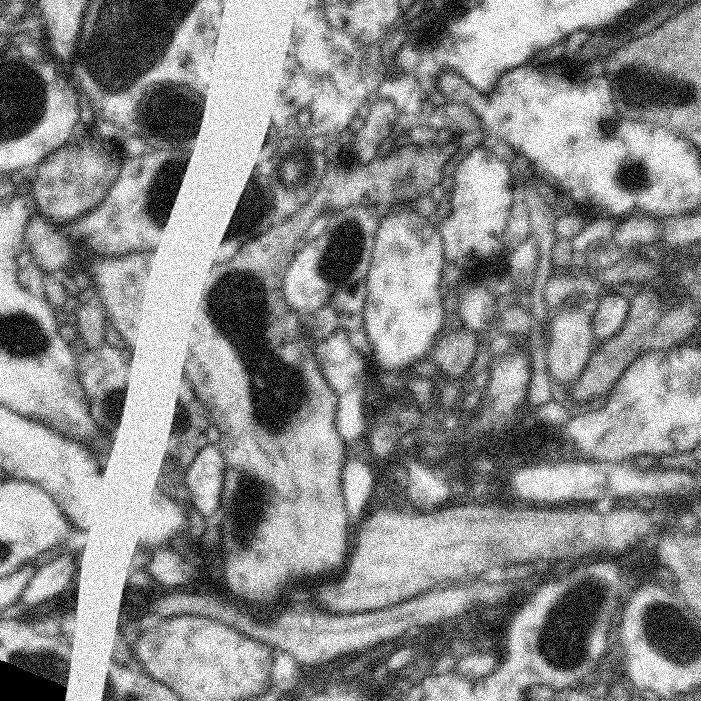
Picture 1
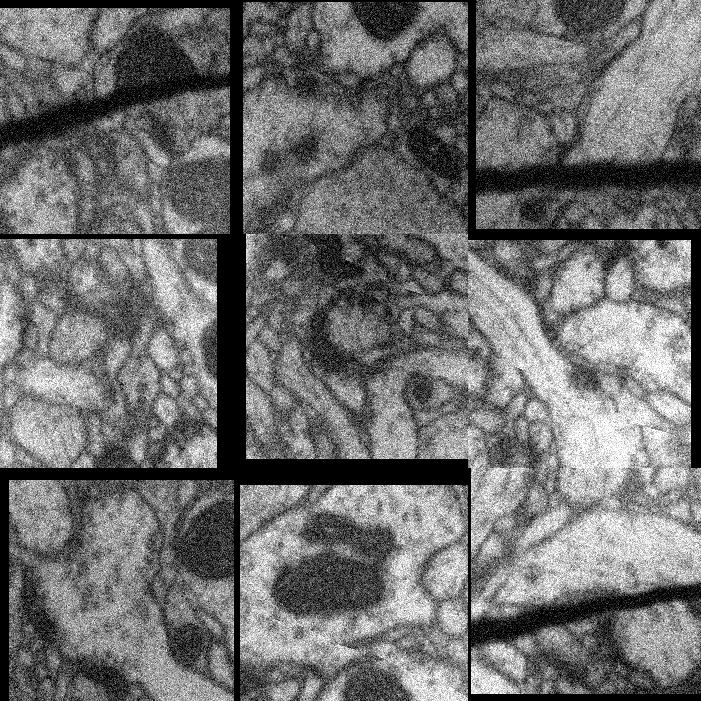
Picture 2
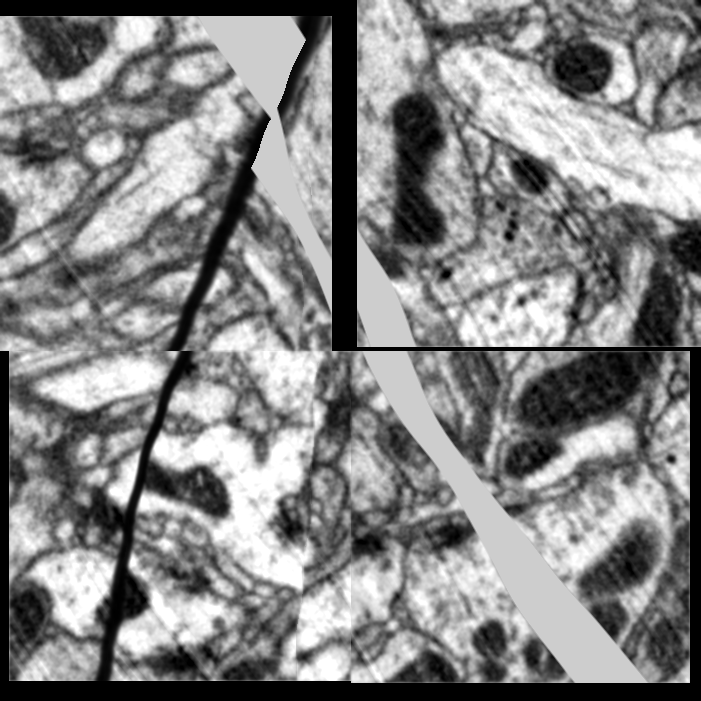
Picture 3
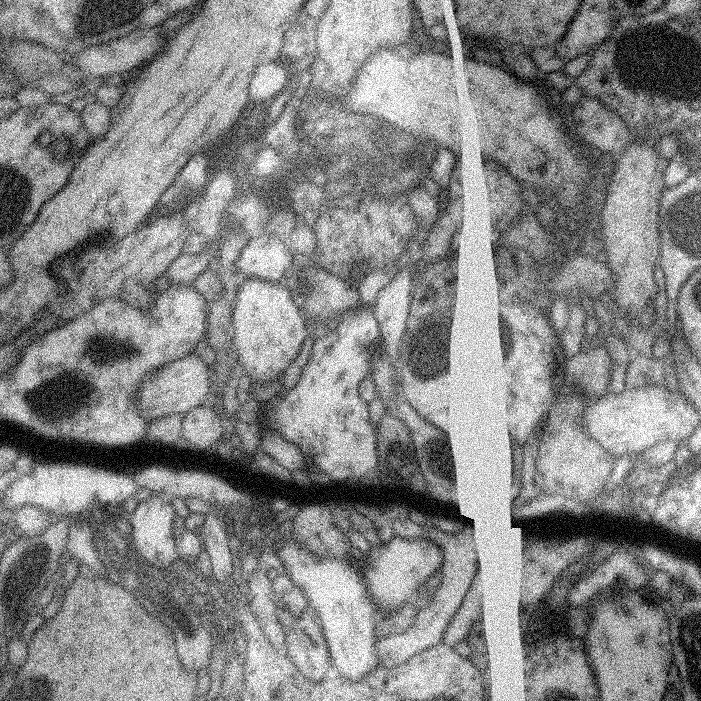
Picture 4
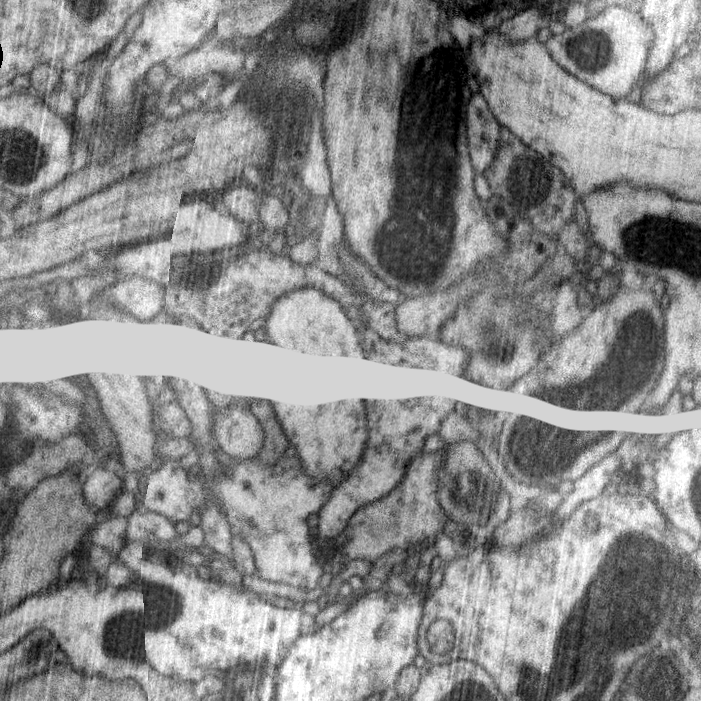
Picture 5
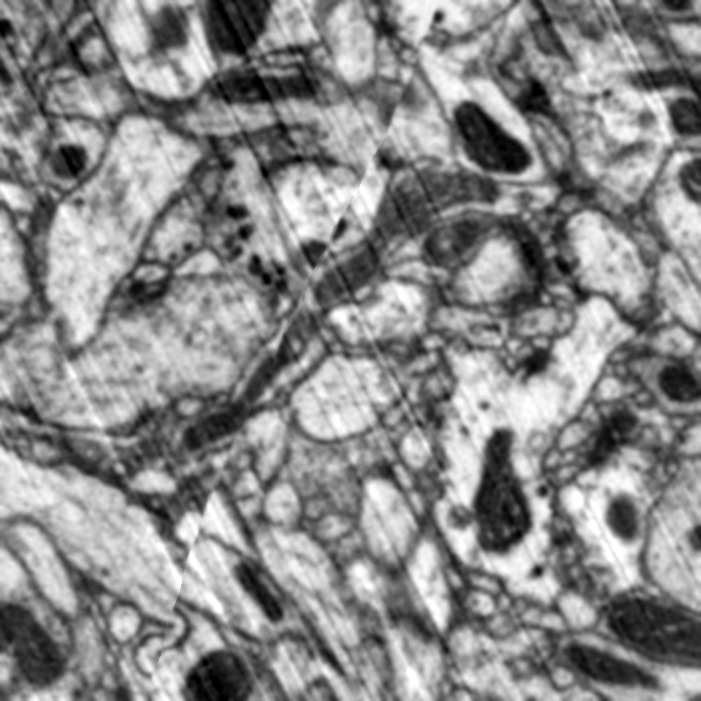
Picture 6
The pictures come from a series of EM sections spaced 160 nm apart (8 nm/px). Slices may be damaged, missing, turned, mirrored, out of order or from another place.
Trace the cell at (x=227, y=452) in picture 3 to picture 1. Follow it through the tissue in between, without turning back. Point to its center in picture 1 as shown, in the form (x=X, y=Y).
(x=480, y=197)

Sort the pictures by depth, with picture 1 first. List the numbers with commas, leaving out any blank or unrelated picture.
1, 5, 3, 6, 4, 2

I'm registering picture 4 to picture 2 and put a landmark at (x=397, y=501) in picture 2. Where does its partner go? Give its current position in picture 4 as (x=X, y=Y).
(x=152, y=313)

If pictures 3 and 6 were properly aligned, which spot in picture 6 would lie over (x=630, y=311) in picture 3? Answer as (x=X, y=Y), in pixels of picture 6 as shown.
(x=309, y=110)

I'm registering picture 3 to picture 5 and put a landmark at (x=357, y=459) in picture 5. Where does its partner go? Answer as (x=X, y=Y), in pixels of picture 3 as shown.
(x=334, y=419)

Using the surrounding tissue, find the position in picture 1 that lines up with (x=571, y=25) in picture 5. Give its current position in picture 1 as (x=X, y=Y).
(x=49, y=564)

